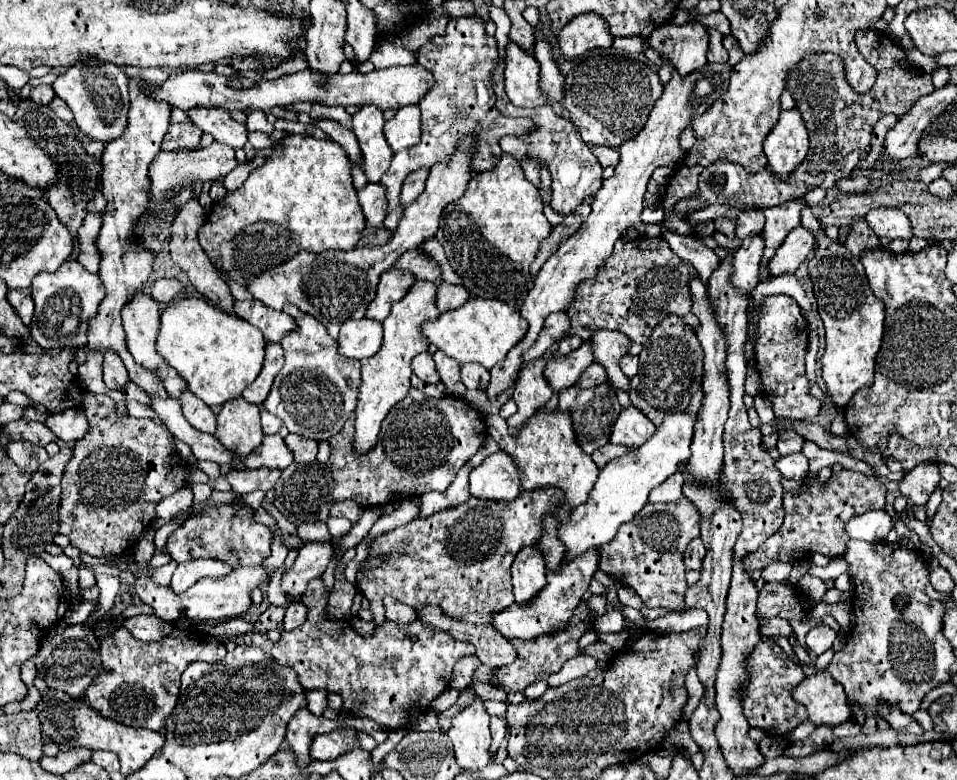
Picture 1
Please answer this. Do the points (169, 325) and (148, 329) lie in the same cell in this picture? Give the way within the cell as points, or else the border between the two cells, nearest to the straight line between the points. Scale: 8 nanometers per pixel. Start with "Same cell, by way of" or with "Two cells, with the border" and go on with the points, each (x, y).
Two cells, with the border (161, 309), (160, 325), (156, 342), (156, 348), (157, 351), (160, 353), (160, 356), (163, 356), (166, 359), (166, 362), (172, 365)

